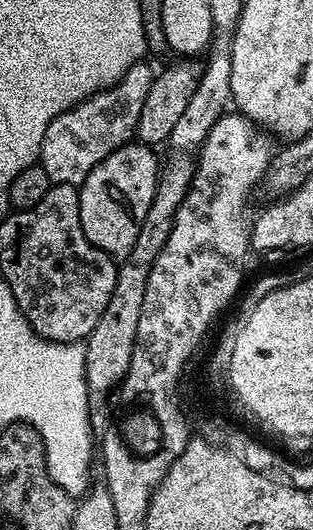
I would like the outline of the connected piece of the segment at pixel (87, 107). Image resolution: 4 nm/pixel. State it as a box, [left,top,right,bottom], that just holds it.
[40,61,155,185]

